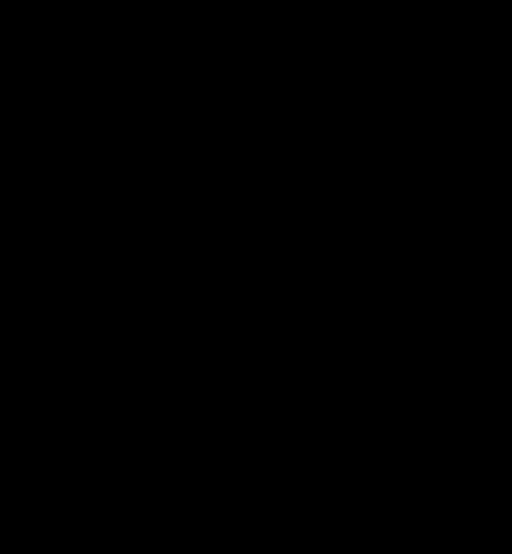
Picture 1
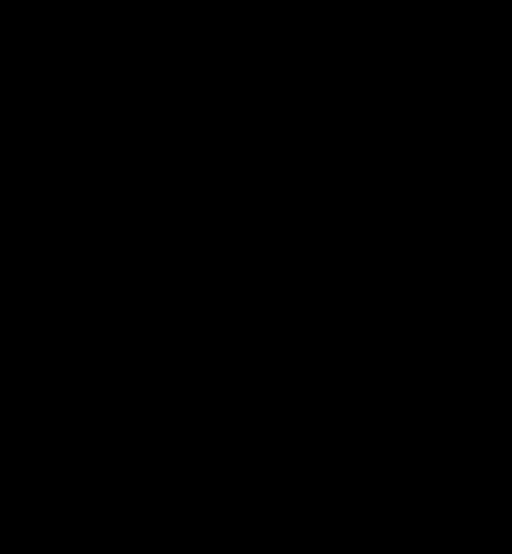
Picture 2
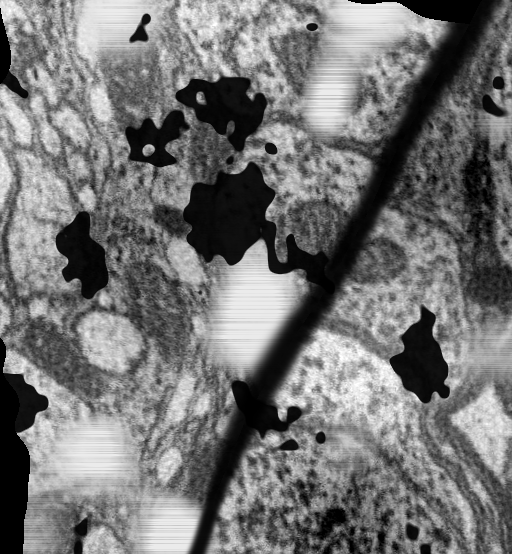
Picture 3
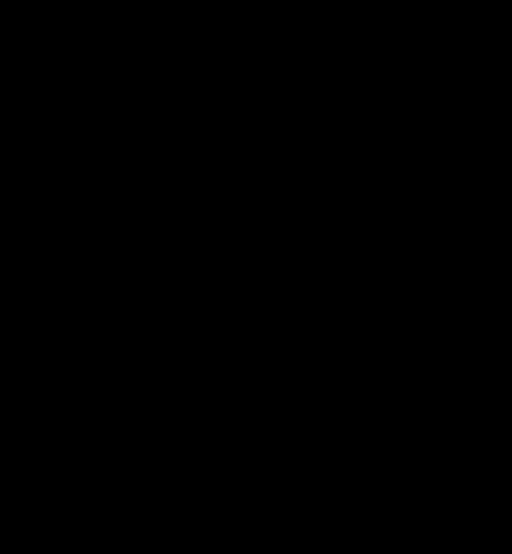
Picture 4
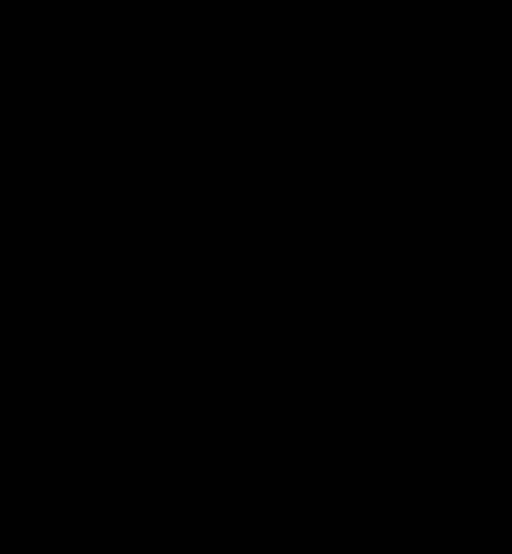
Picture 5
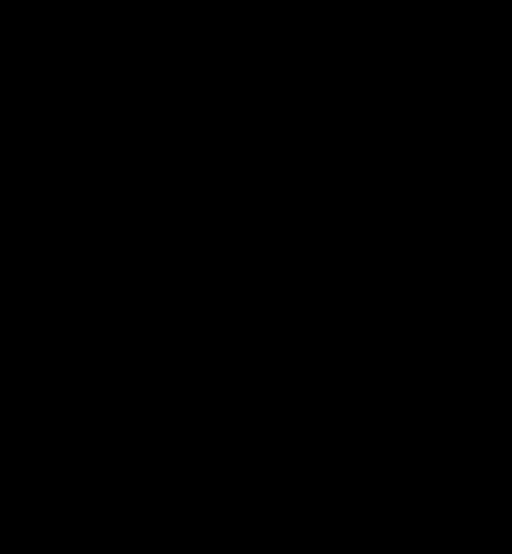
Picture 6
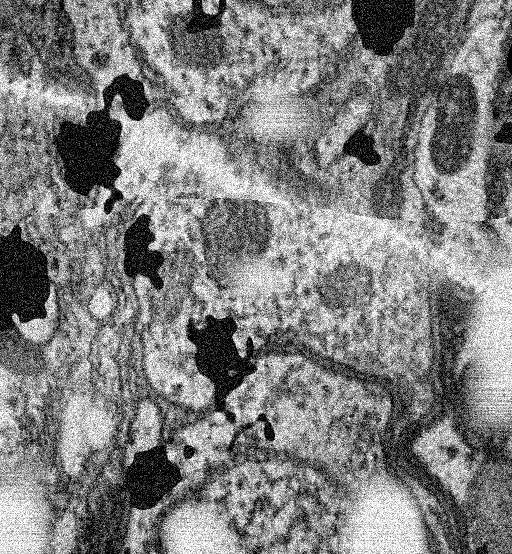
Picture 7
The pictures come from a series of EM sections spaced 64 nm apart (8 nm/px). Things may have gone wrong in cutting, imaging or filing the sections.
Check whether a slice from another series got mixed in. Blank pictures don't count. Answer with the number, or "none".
none

